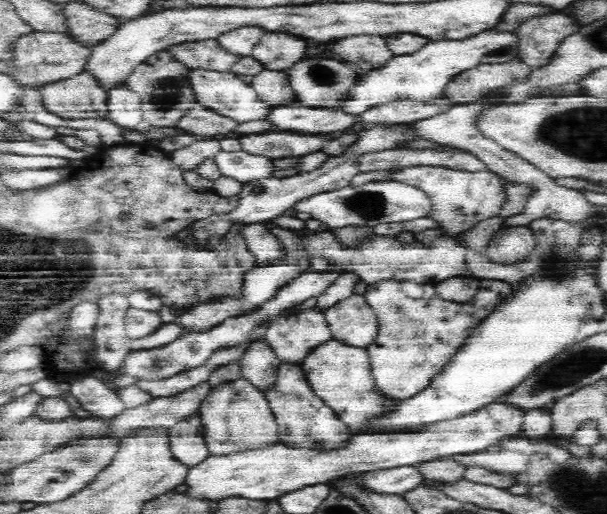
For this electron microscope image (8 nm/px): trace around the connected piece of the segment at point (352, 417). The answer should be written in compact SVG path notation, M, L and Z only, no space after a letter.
M332 339L317 346L301 365L304 376L316 396L320 397L353 436L374 433L392 418L405 399L388 396L379 390L372 374L371 358L366 348L348 346Z

